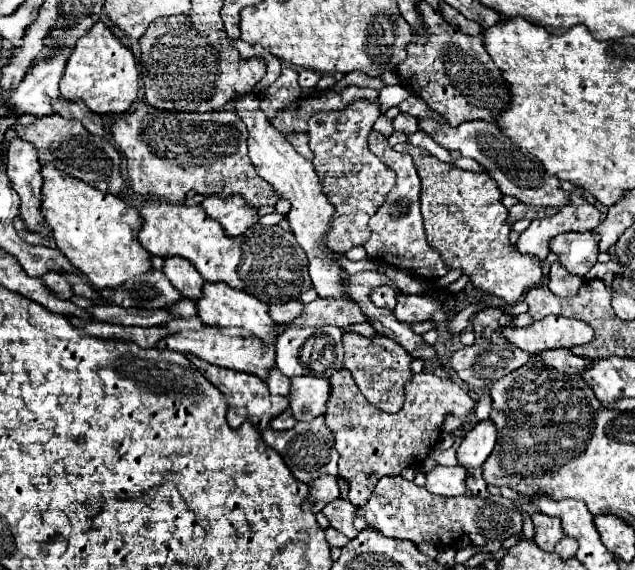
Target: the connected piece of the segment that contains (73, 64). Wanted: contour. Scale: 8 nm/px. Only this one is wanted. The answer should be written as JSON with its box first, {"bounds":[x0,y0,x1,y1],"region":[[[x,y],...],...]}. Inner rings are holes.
{"bounds":[60,22,138,114],"region":[[[96,22],[76,42],[74,52],[66,62],[66,72],[60,80],[60,92],[70,102],[86,102],[86,106],[96,114],[122,114],[134,104],[138,96],[136,60],[104,22]]]}

